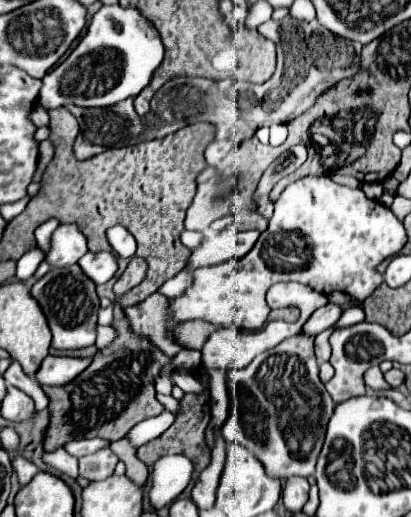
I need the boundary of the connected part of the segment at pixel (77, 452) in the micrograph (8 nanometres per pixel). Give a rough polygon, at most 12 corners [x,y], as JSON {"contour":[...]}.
{"contour":[[79,438],[67,442],[71,456],[91,454],[107,446],[103,438]]}

